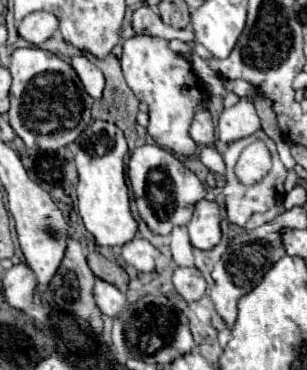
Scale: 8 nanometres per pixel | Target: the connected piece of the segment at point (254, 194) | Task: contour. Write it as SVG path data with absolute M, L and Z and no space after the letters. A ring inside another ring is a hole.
M257 131L257 133L249 135L249 137L245 137L245 139L237 139L237 141L229 143L227 149L225 149L225 153L223 153L223 159L225 159L225 165L227 165L227 181L225 181L223 195L225 195L227 217L229 217L229 221L231 221L233 225L243 227L243 225L251 219L251 215L255 215L255 213L265 213L265 211L269 211L271 207L275 207L275 203L277 203L279 199L283 199L283 195L285 195L283 183L285 183L285 177L287 177L287 169L283 167L283 163L281 163L281 159L279 159L279 153L277 153L277 147L275 147L273 139L269 139L263 131ZM257 139L265 141L265 145L269 147L269 151L271 151L271 159L273 159L273 167L271 167L271 171L269 171L269 173L267 173L257 185L245 187L245 185L239 183L239 179L235 177L235 163L237 163L237 159L239 159L241 151L243 151L249 143L253 143L253 141L257 141Z

